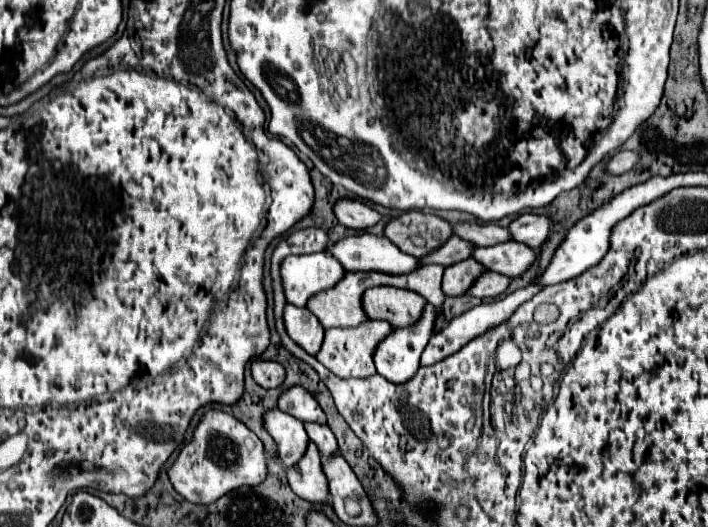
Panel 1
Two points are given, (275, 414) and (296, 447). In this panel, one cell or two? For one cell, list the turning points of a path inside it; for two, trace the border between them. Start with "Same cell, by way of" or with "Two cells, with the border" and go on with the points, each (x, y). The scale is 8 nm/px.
Same cell, by way of (280, 432)

